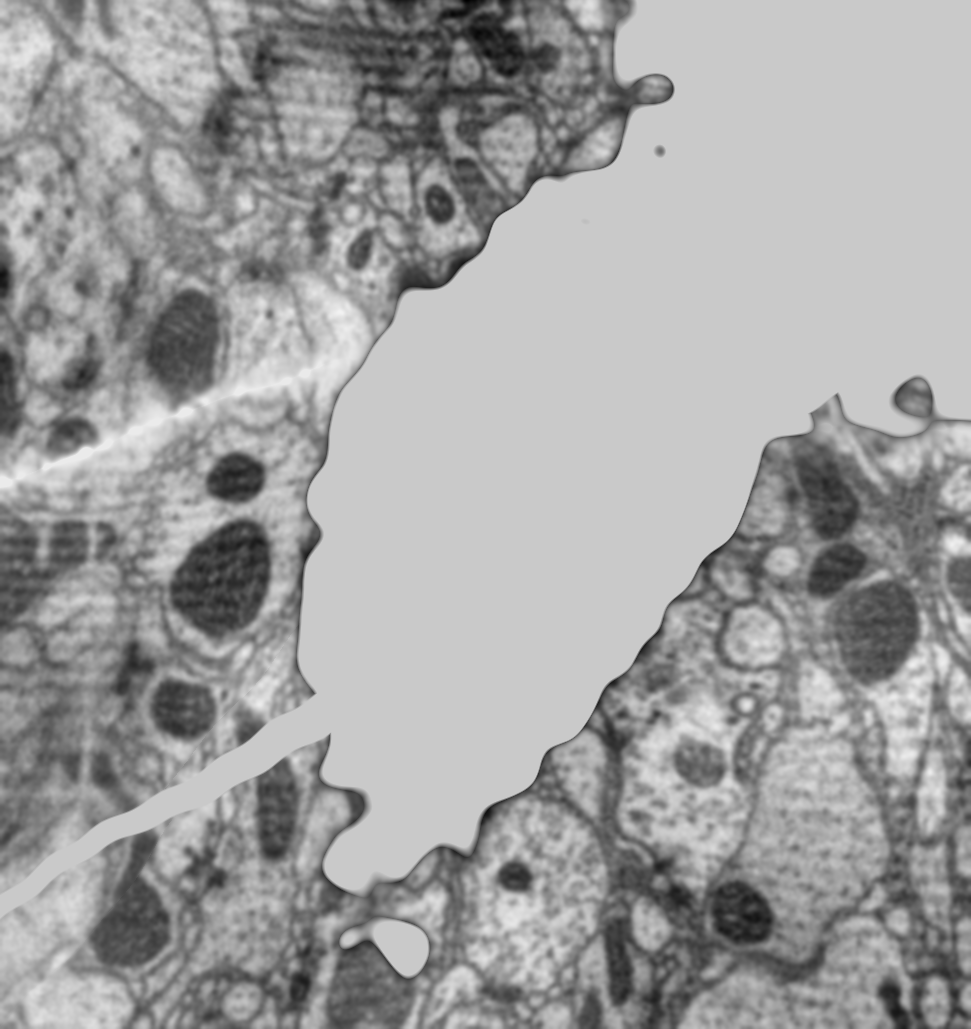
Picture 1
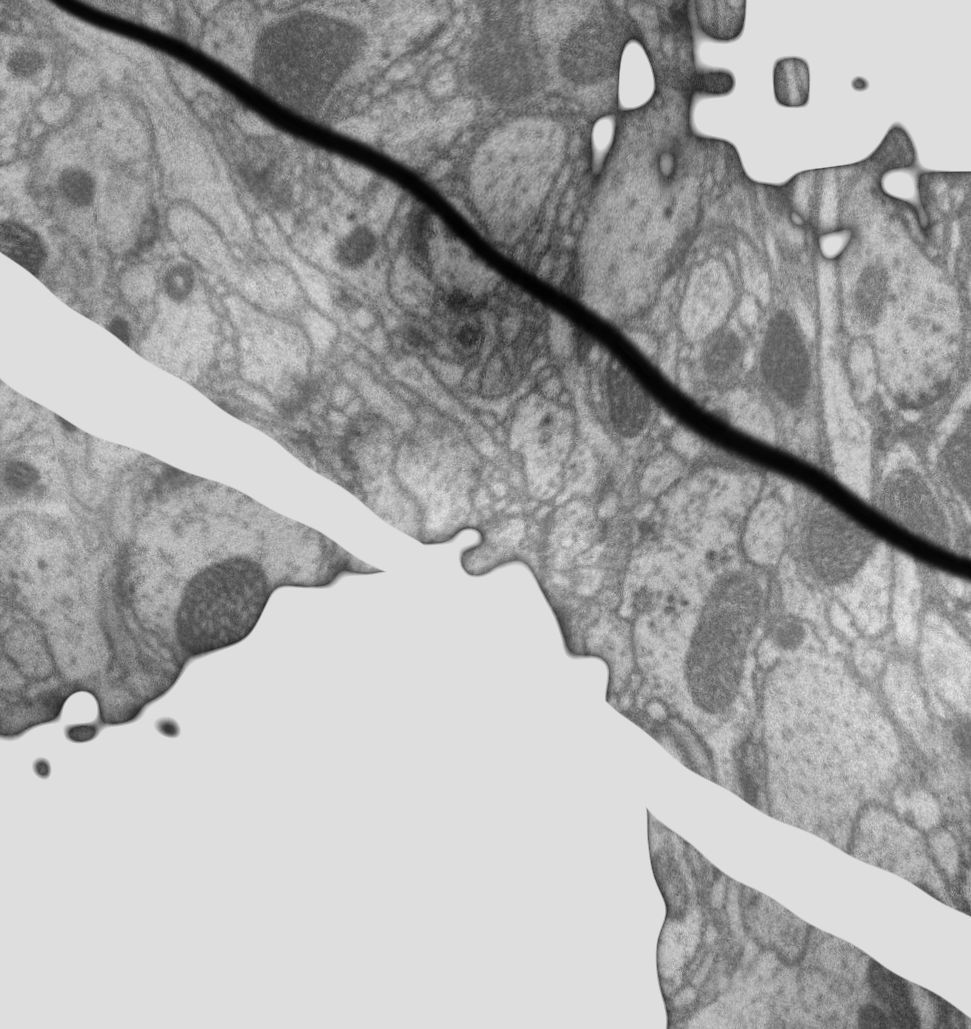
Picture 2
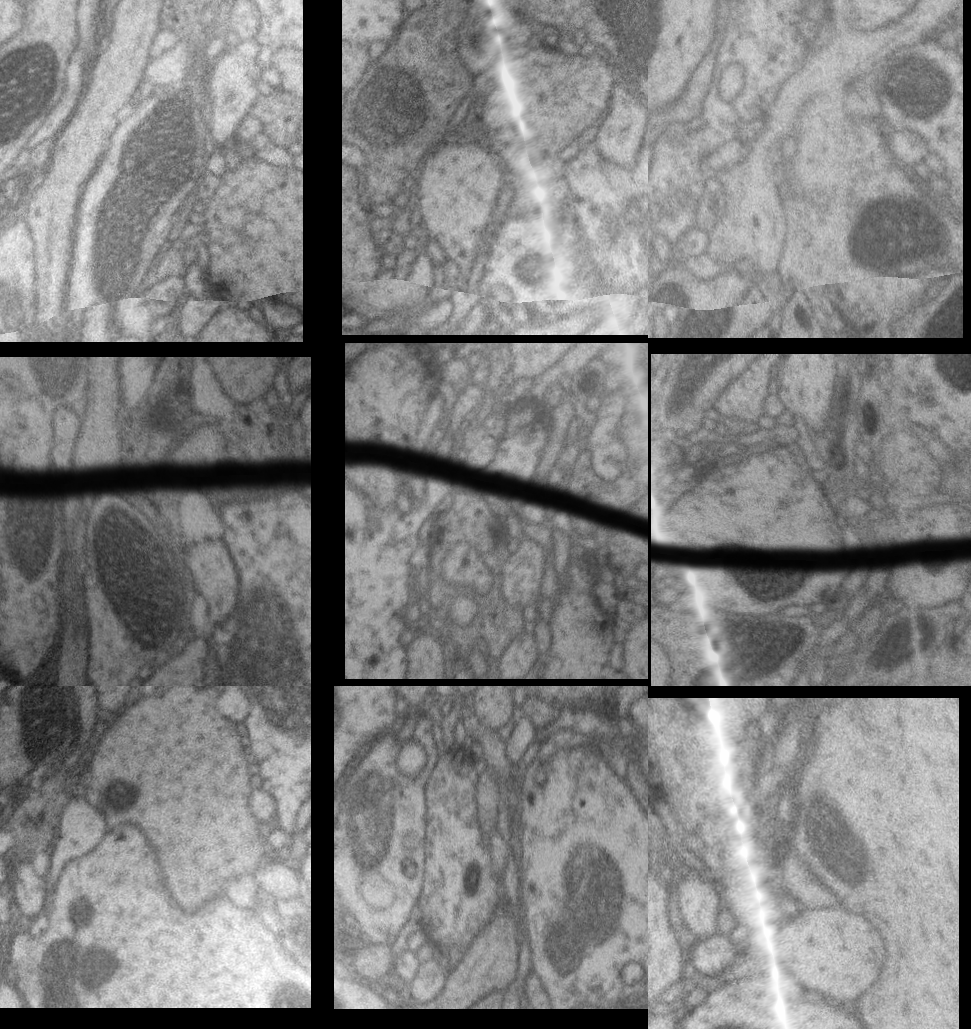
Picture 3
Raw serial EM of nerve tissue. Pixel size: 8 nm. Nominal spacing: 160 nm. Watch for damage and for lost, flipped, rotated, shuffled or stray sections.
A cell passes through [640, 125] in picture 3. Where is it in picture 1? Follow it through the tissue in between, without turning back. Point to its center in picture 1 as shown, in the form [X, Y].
[396, 176]

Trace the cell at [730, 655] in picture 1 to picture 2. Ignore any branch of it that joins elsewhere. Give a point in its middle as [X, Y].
[763, 539]

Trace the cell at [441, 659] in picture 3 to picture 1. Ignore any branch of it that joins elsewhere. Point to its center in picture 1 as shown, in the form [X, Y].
[578, 755]

